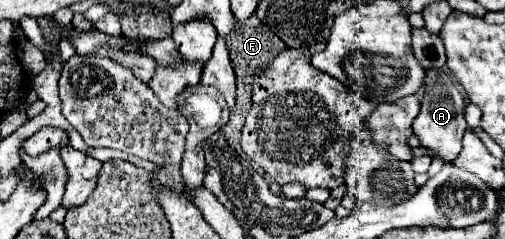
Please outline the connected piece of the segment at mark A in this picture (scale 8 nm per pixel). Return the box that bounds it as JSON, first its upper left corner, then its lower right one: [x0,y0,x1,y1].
[413,70,467,164]

